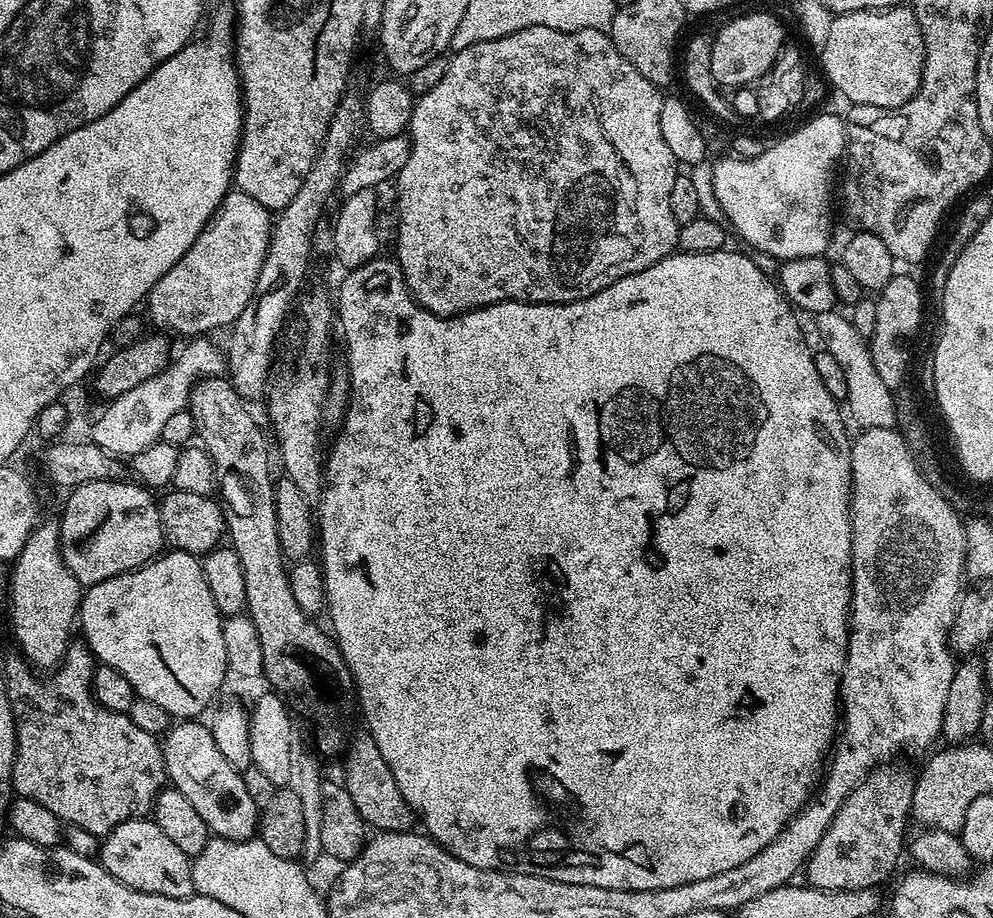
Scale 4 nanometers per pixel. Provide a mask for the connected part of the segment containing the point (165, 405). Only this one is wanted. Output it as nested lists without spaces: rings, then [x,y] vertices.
[[[192,338],[185,344],[188,345],[181,352],[179,349],[178,355],[163,372],[154,378],[146,378],[146,382],[134,386],[134,390],[126,390],[126,394],[103,405],[104,413],[92,424],[91,443],[117,458],[137,456],[139,452],[146,450],[146,446],[155,444],[160,439],[162,425],[173,414],[187,409],[192,387],[198,380],[203,380],[206,376],[218,376],[225,371],[225,353],[221,345],[219,348],[212,338]]]

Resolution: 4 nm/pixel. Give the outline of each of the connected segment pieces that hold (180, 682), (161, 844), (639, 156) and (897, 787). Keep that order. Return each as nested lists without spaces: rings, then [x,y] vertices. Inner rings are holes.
[[[175,550],[165,551],[157,556],[155,560],[150,560],[142,565],[141,568],[135,568],[133,572],[123,572],[114,578],[106,578],[102,582],[91,585],[83,593],[78,615],[78,628],[84,631],[84,636],[82,636],[83,643],[88,645],[93,657],[101,664],[114,666],[114,670],[118,670],[118,674],[122,674],[122,678],[126,678],[126,682],[130,682],[130,686],[136,691],[137,696],[162,706],[162,710],[166,710],[169,717],[172,718],[199,717],[201,715],[199,712],[215,698],[216,691],[223,686],[224,676],[227,677],[229,675],[228,663],[226,662],[226,645],[222,642],[223,625],[224,620],[221,617],[218,606],[214,606],[214,598],[210,594],[210,586],[206,586],[206,574],[204,573],[203,563],[197,557],[191,556],[189,552],[177,552]]]
[[[151,818],[127,820],[100,840],[98,859],[101,866],[118,882],[130,886],[139,892],[153,892],[166,898],[184,900],[193,895],[192,860],[158,830]]]
[[[530,26],[526,30],[518,30],[509,36],[503,36],[490,42],[478,42],[474,46],[466,46],[466,50],[452,52],[452,61],[444,68],[444,73],[436,80],[436,85],[417,99],[412,106],[412,118],[408,121],[407,135],[411,137],[412,149],[410,158],[406,158],[406,166],[397,174],[394,181],[396,187],[396,253],[395,259],[400,265],[400,274],[404,277],[404,284],[411,292],[417,304],[426,310],[430,310],[436,316],[460,316],[463,312],[469,312],[475,308],[485,308],[491,304],[497,304],[503,300],[521,300],[527,304],[565,304],[582,298],[590,298],[598,290],[626,278],[630,274],[638,274],[638,270],[646,270],[654,266],[662,258],[671,256],[677,251],[680,242],[680,224],[674,218],[670,210],[670,190],[674,186],[674,178],[678,174],[677,160],[670,152],[670,147],[662,139],[662,102],[665,97],[657,85],[650,82],[629,60],[614,46],[611,35],[607,31],[598,30],[574,30],[563,32],[554,30],[550,26]]]
[[[881,766],[854,789],[851,794],[846,797],[843,803],[840,804],[838,814],[834,814],[834,818],[830,822],[830,826],[822,834],[822,842],[818,842],[818,846],[813,850],[812,855],[808,857],[806,865],[806,873],[808,872],[807,883],[813,888],[821,888],[822,890],[862,890],[863,888],[876,888],[880,883],[891,874],[896,868],[896,863],[900,860],[900,855],[905,855],[906,852],[906,836],[904,840],[904,831],[908,828],[908,820],[910,824],[910,817],[912,816],[912,795],[914,794],[914,780],[910,775],[907,776],[900,768],[892,768],[893,766]]]

